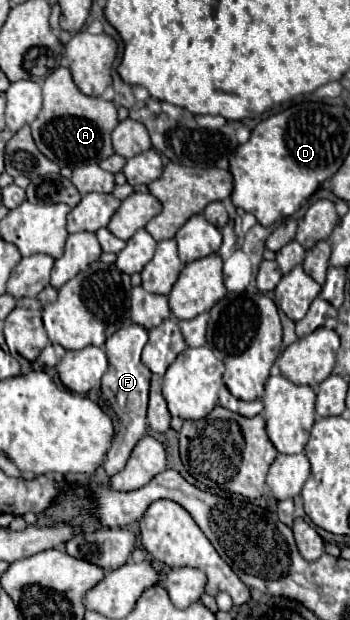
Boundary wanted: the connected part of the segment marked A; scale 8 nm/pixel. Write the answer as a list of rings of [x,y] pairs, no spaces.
[[[56,68],[42,86],[44,106],[32,122],[32,136],[38,150],[58,166],[76,168],[82,164],[98,164],[114,154],[110,134],[118,124],[116,106],[104,98],[86,96],[78,90],[68,68]]]

